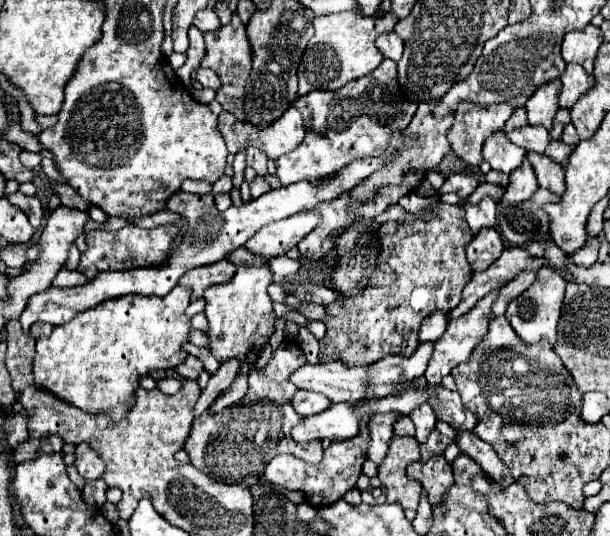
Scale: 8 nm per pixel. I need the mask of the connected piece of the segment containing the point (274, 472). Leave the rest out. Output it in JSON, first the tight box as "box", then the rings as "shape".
{"box":[264,421,368,509],"shape":[[[366,421],[360,423],[360,433],[354,437],[354,439],[348,439],[348,441],[336,441],[332,443],[326,451],[324,451],[324,457],[320,463],[316,465],[308,465],[306,461],[300,461],[298,457],[292,457],[292,455],[278,455],[274,457],[266,471],[264,471],[264,479],[270,481],[270,483],[276,483],[280,487],[286,487],[286,489],[294,489],[294,491],[302,491],[306,495],[306,501],[316,507],[316,509],[322,509],[326,505],[332,505],[336,503],[338,499],[344,497],[346,491],[354,489],[356,487],[356,481],[360,477],[360,469],[362,469],[362,463],[366,461],[366,447],[368,447],[368,425]]]}

